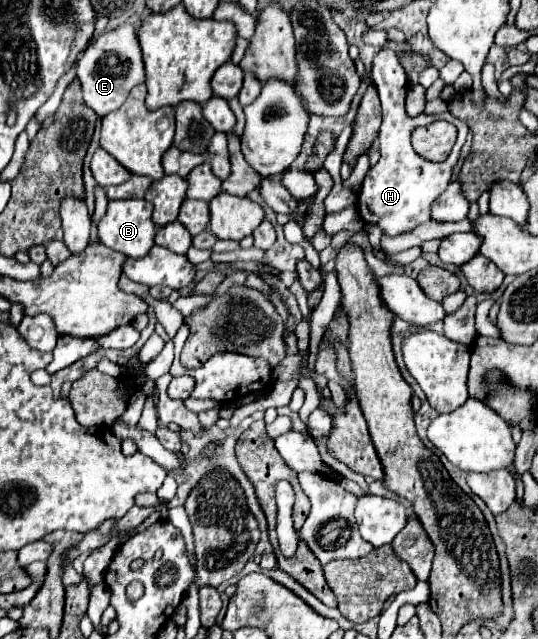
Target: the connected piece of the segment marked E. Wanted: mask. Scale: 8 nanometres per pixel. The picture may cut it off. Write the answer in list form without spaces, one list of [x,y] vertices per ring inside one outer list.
[[[122,24],[112,32],[100,34],[96,42],[88,46],[84,58],[78,62],[78,78],[82,84],[86,106],[90,106],[100,118],[118,110],[126,102],[130,88],[144,82],[144,64],[134,26]]]

